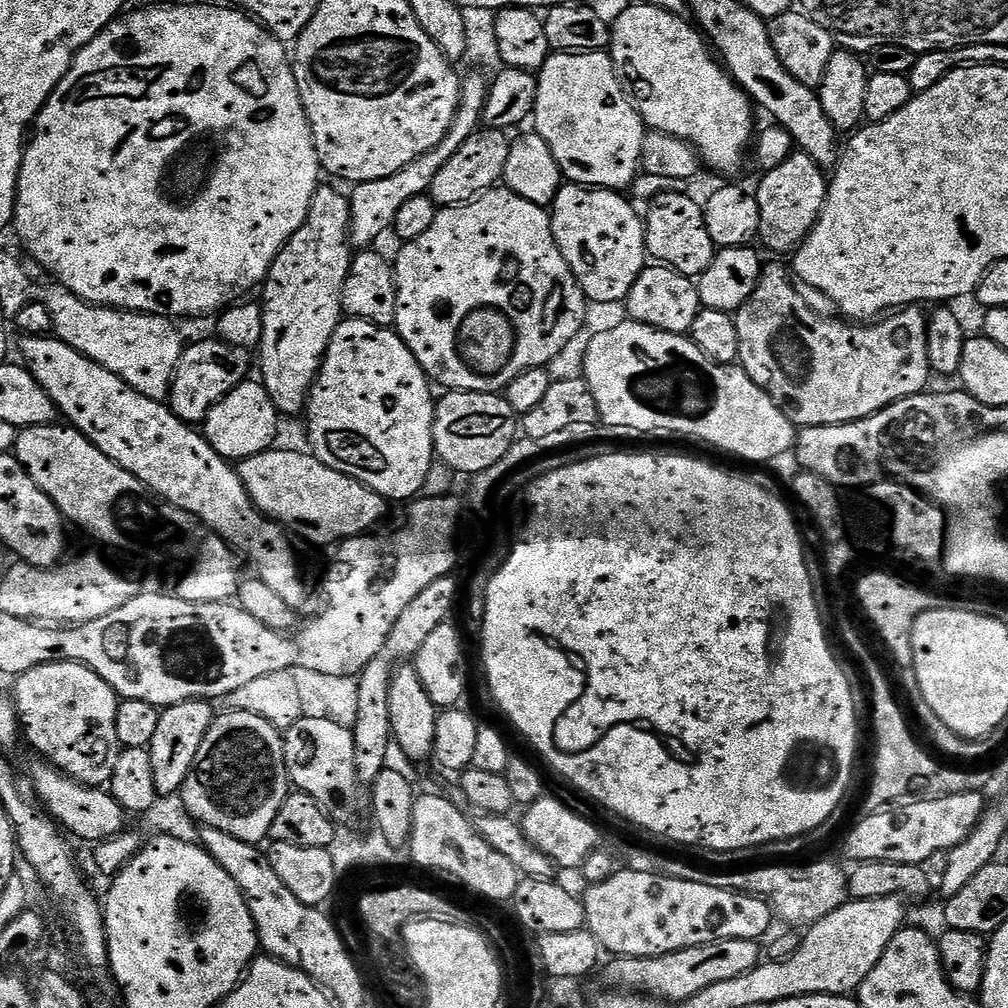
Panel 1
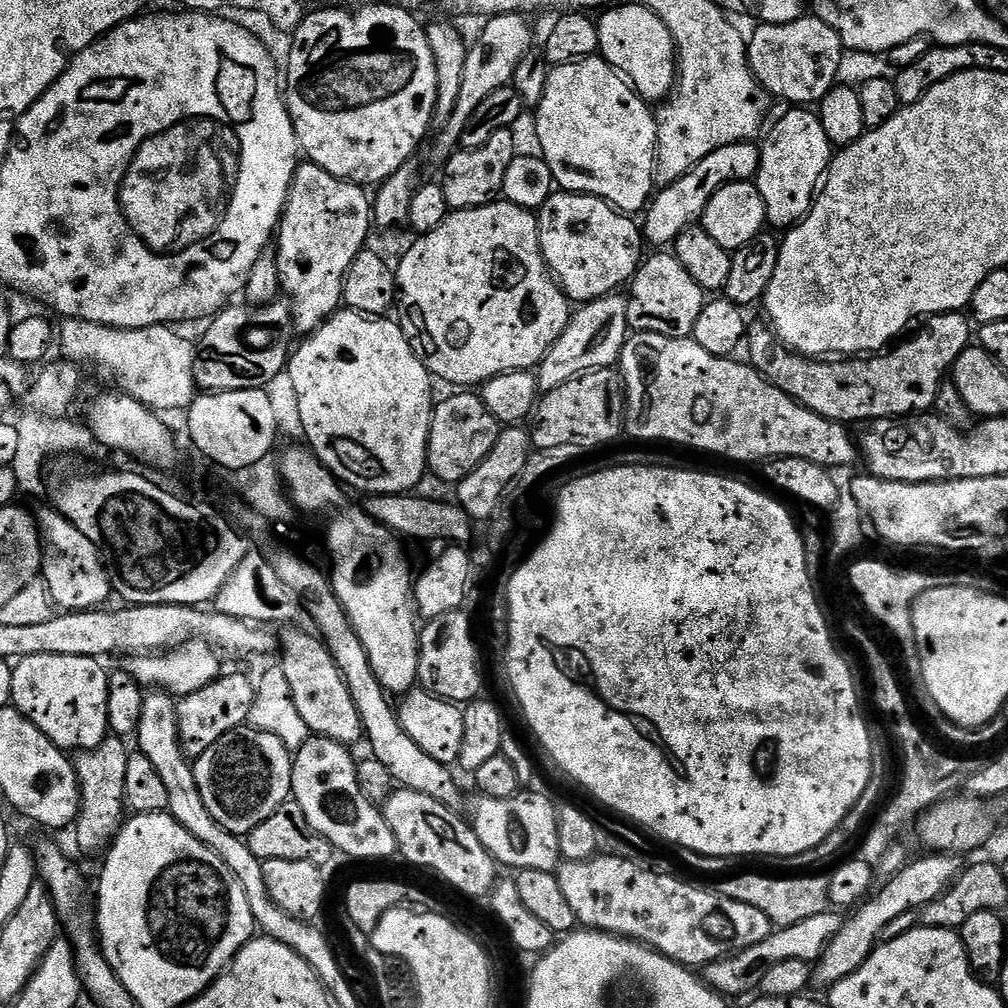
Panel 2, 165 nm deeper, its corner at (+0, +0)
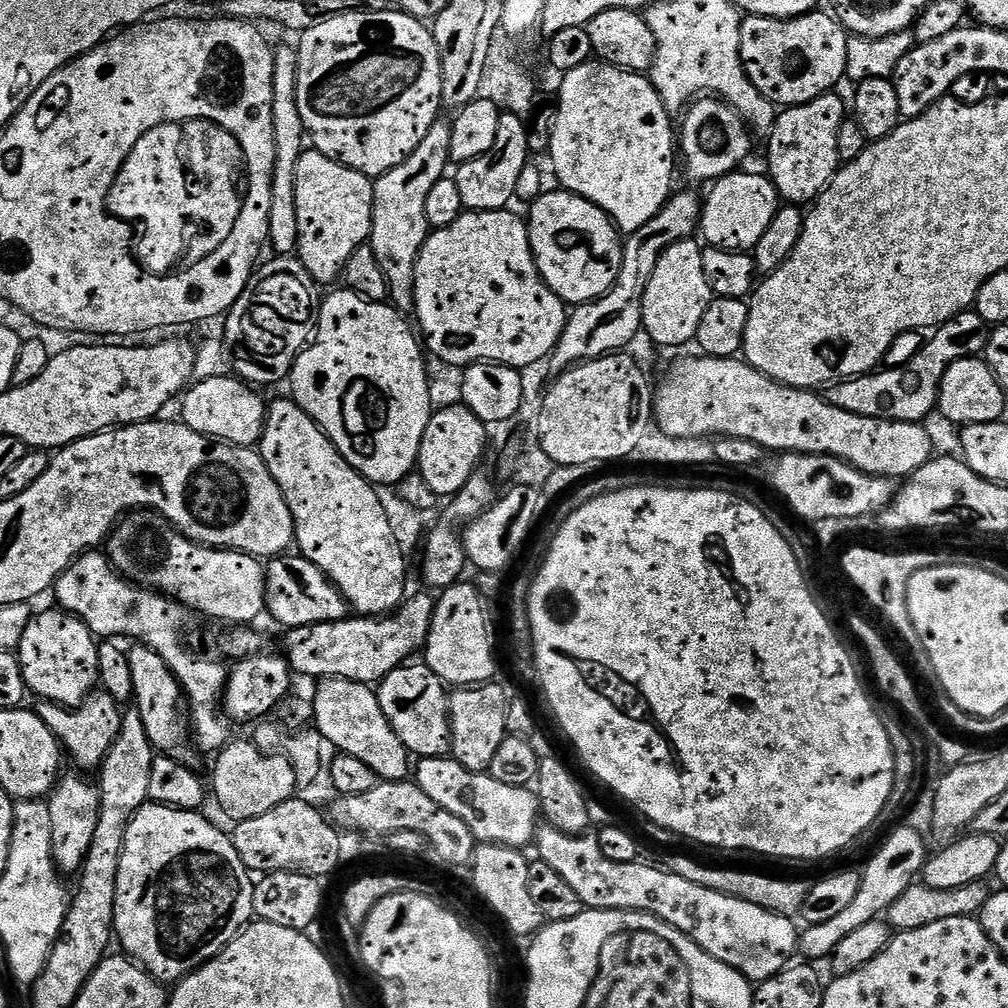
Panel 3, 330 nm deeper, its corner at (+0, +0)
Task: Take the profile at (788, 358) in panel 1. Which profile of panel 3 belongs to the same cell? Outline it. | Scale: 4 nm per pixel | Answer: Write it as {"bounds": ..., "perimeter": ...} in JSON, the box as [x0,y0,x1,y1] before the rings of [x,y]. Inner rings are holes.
{"bounds":[826,311,990,424],"perimeter":[[[976,311],[959,312],[953,320],[935,329],[933,336],[936,337],[901,368],[885,367],[867,376],[839,381],[827,389],[826,399],[828,403],[838,406],[838,410],[859,416],[901,420],[911,424],[927,421],[927,416],[937,411],[940,383],[946,370],[959,360],[979,357],[988,341],[989,331],[990,325]]]}

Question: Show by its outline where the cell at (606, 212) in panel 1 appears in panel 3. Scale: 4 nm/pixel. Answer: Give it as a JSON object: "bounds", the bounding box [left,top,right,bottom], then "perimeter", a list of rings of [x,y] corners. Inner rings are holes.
{"bounds":[526,191,623,306],"perimeter":[[[545,191],[530,204],[532,213],[526,216],[526,223],[532,253],[541,278],[554,295],[568,306],[586,304],[606,295],[615,286],[623,262],[622,236],[612,219],[598,205],[591,204],[586,198],[576,196],[573,192],[555,191]]]}

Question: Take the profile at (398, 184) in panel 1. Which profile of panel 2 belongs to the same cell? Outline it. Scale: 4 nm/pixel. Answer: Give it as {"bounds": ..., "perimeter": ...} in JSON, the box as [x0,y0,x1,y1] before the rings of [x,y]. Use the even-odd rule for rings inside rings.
{"bounds":[436,13,534,162],"perimeter":[[[518,13],[502,14],[489,19],[480,38],[474,41],[466,54],[466,74],[462,76],[462,91],[458,94],[458,106],[454,114],[440,130],[436,140],[436,156],[440,162],[447,161],[463,141],[472,115],[498,90],[509,87],[515,81],[516,71],[526,53],[534,48],[534,28],[523,15]]]}

